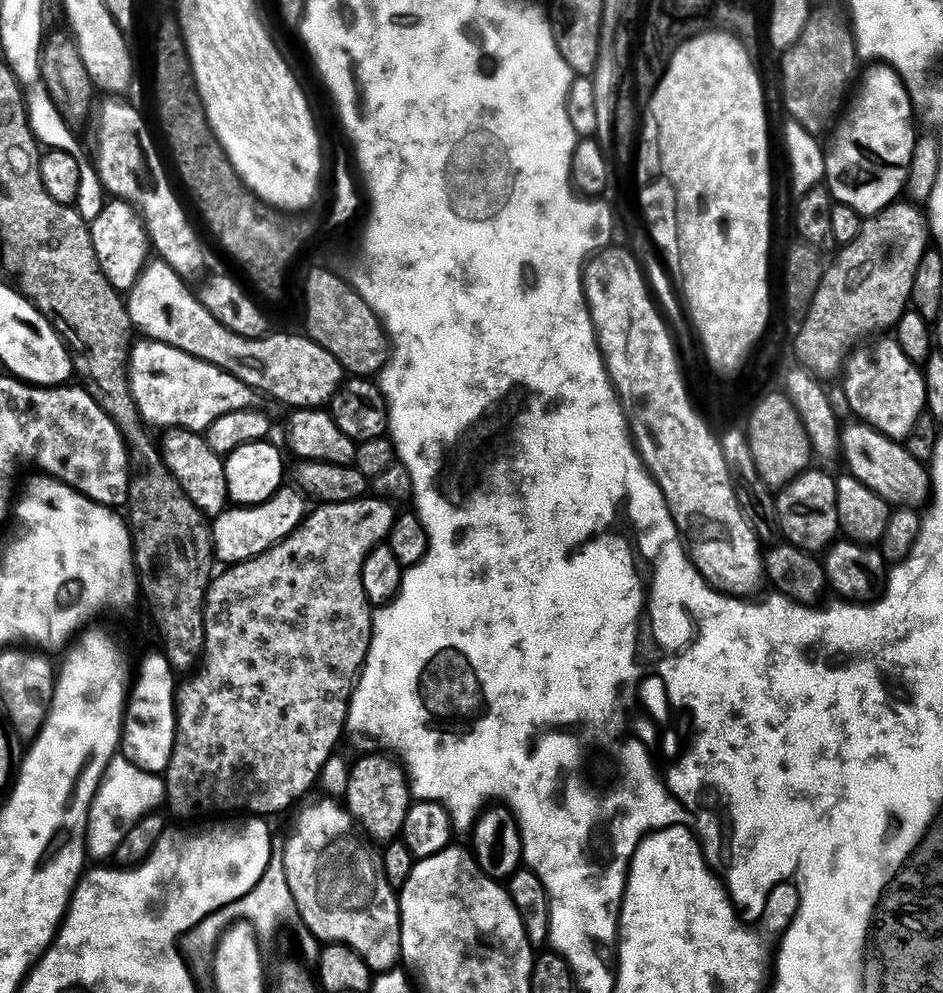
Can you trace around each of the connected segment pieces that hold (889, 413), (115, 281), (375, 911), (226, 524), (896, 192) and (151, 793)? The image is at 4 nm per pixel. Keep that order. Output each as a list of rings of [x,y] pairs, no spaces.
[[[880,338],[857,348],[849,356],[842,376],[845,376],[842,391],[852,407],[853,417],[891,440],[907,440],[915,423],[925,415],[927,392],[924,372],[913,360],[906,358],[902,346],[894,338]]]
[[[115,198],[105,203],[104,209],[90,223],[94,254],[98,258],[98,266],[102,274],[110,282],[110,286],[121,294],[131,292],[136,280],[143,274],[150,263],[150,243],[144,219],[132,205]]]
[[[324,798],[321,804],[316,804],[313,808],[308,808],[296,820],[296,829],[292,832],[292,837],[288,840],[288,845],[282,849],[284,857],[284,869],[286,870],[286,882],[290,882],[290,894],[296,903],[296,916],[305,924],[307,931],[315,936],[317,940],[325,945],[345,944],[350,946],[366,962],[366,966],[372,969],[373,973],[393,971],[401,963],[400,959],[400,897],[397,889],[392,887],[392,883],[386,878],[384,873],[384,857],[379,851],[375,852],[373,845],[367,839],[362,838],[357,825],[348,814],[347,807],[335,804],[335,799]]]
[[[285,486],[266,502],[251,506],[232,506],[211,521],[212,550],[221,565],[231,566],[266,554],[278,542],[292,534],[306,515],[306,497],[295,487]]]
[[[879,62],[873,63],[865,72],[863,69],[859,84],[860,93],[857,96],[855,93],[851,97],[846,111],[839,117],[831,133],[832,141],[826,144],[825,174],[826,187],[831,193],[831,199],[836,204],[850,206],[850,210],[857,212],[861,218],[867,218],[877,216],[905,195],[918,130],[916,130],[915,122],[912,121],[912,116],[914,117],[912,95],[908,93],[908,88],[893,68]]]
[[[117,754],[113,756],[104,777],[100,780],[100,789],[92,799],[92,808],[88,812],[88,835],[86,837],[86,852],[96,862],[104,862],[107,858],[115,857],[122,838],[142,818],[153,815],[159,804],[166,800],[166,784],[155,772],[147,772],[132,763],[127,755]]]

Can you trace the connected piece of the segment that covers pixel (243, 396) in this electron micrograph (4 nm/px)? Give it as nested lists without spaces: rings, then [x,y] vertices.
[[[140,338],[133,343],[128,358],[128,381],[140,417],[153,429],[185,428],[187,432],[204,434],[223,415],[257,407],[258,393],[246,382],[238,382],[234,374],[226,374],[226,370],[218,370],[210,362],[202,362],[157,340]]]

